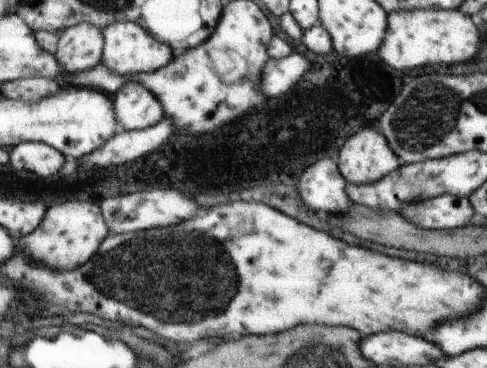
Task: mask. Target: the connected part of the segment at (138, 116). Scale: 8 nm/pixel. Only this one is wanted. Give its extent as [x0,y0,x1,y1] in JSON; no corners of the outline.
[112,82,164,131]

